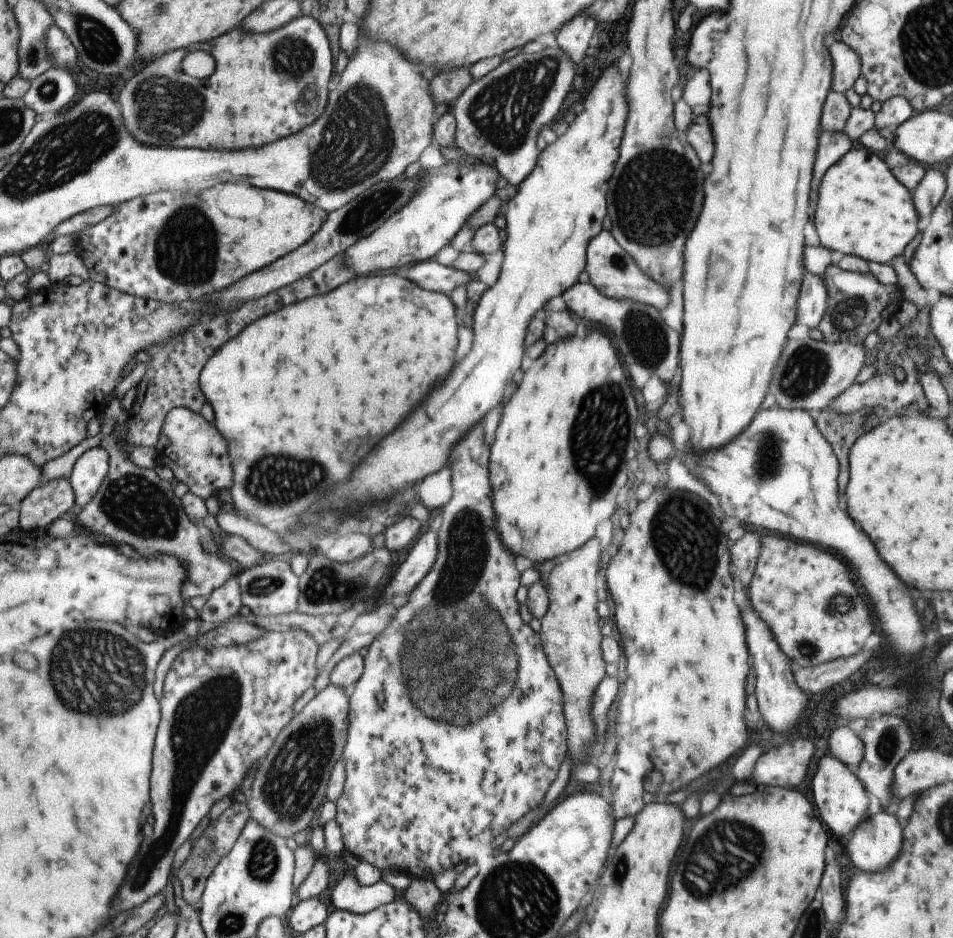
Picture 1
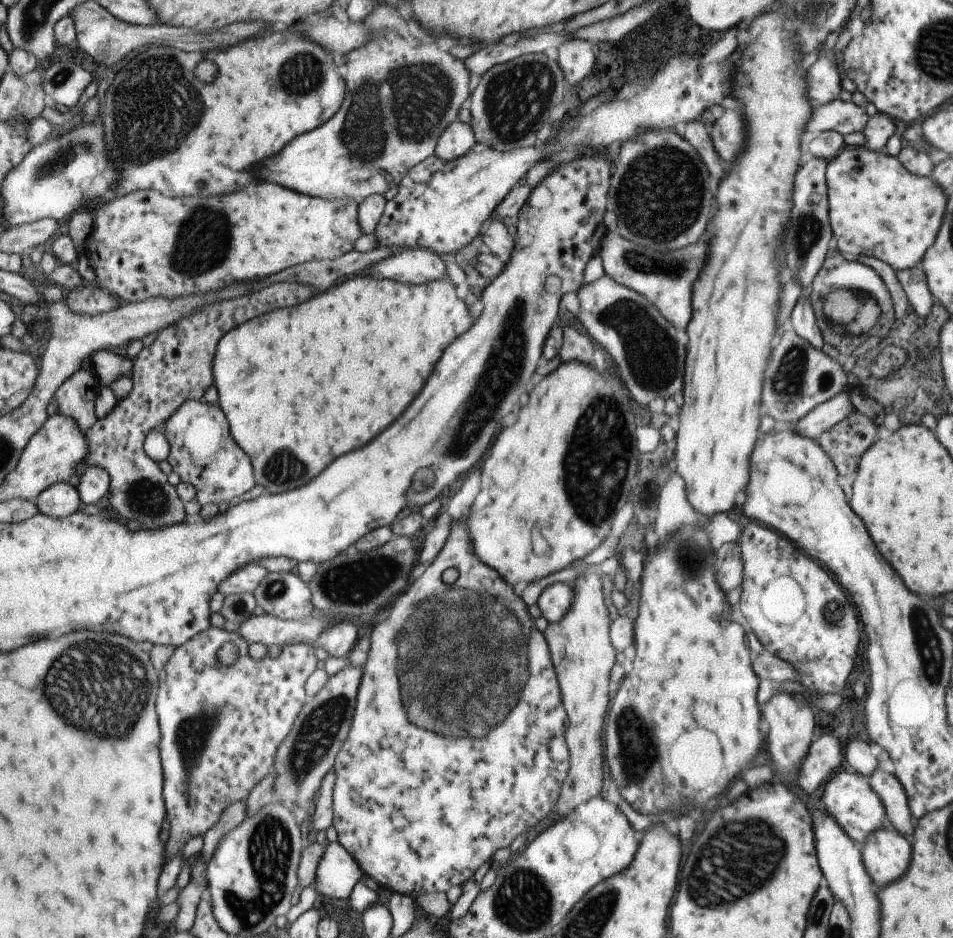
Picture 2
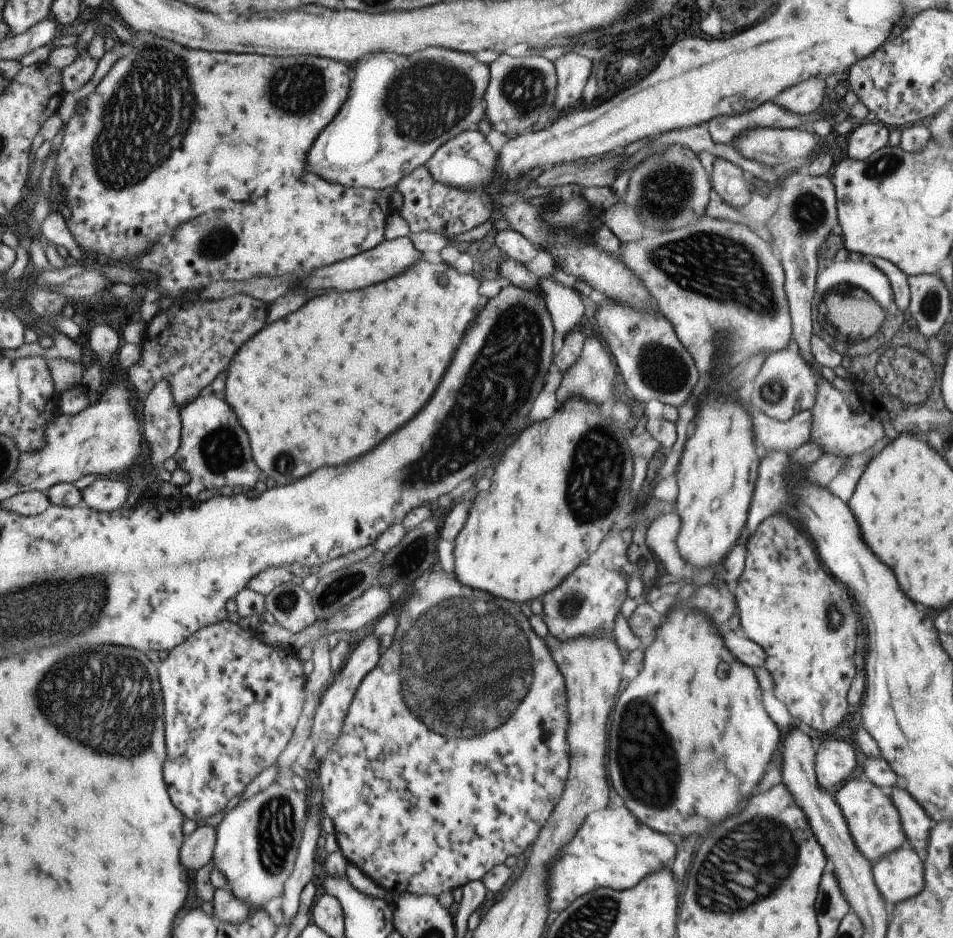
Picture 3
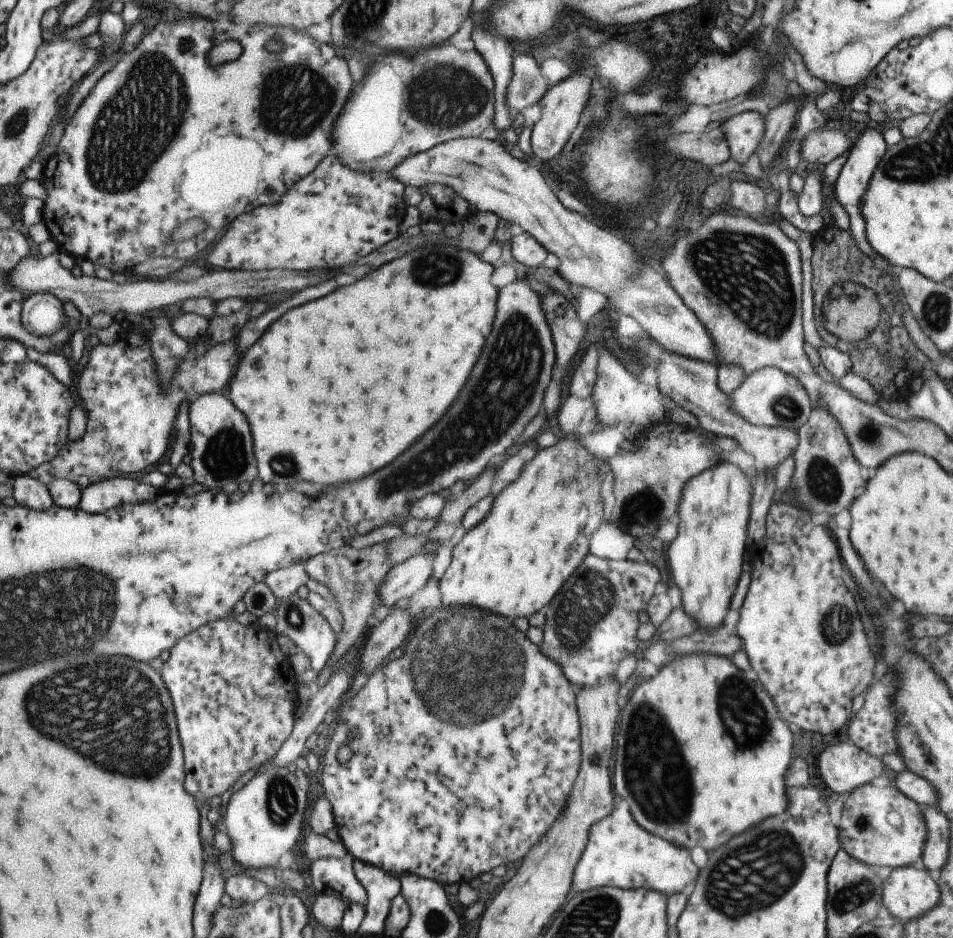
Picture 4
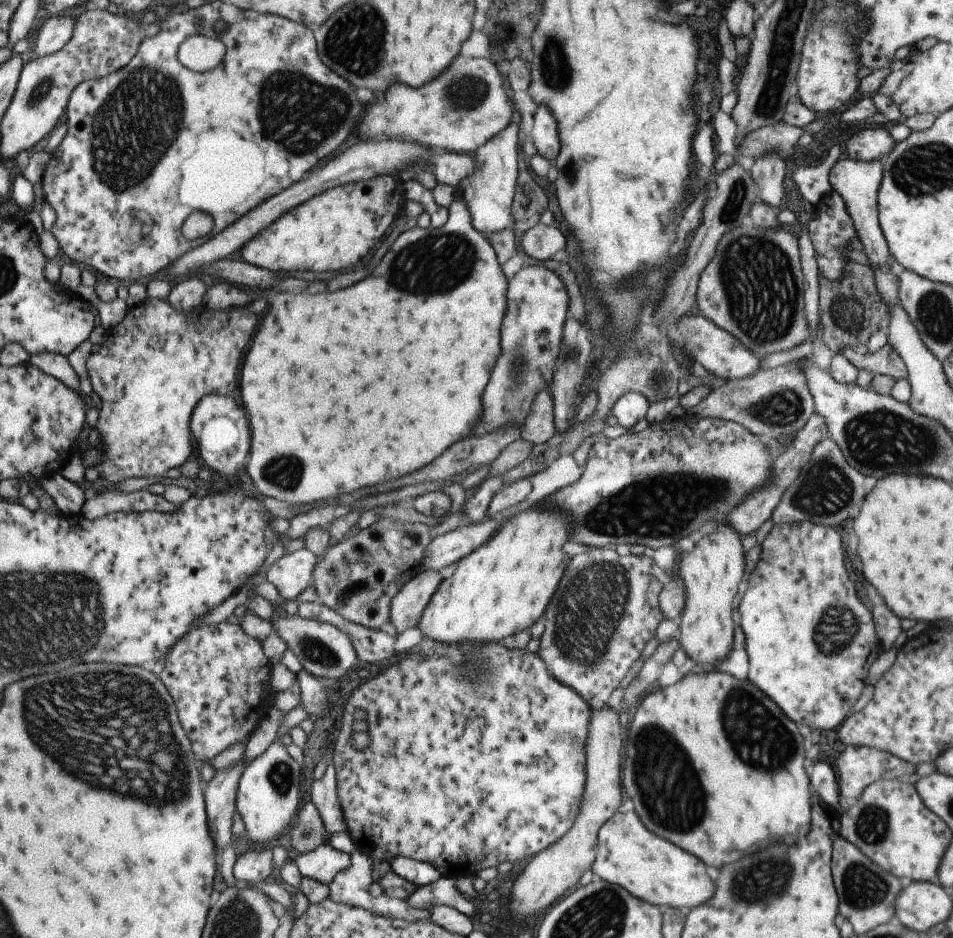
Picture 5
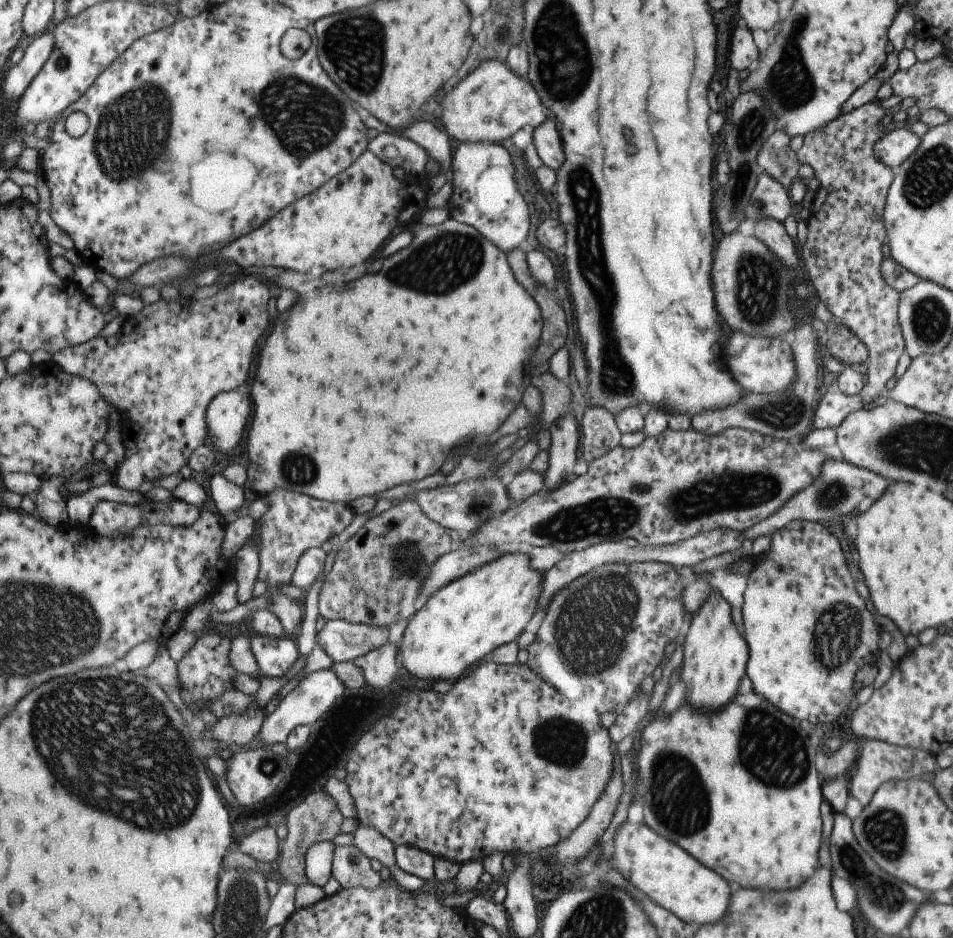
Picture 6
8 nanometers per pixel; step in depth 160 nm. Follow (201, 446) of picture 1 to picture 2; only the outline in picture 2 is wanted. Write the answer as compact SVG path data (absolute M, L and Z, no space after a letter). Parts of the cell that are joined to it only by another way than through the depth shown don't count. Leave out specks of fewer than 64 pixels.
M188 400L182 402L178 409L164 422L162 434L169 445L167 462L172 471L180 478L180 482L187 483L194 488L194 499L203 506L203 504L217 504L221 500L229 500L237 494L247 492L253 488L253 474L247 456L241 452L237 443L231 438L228 422L223 411L217 405L207 404L204 400Z

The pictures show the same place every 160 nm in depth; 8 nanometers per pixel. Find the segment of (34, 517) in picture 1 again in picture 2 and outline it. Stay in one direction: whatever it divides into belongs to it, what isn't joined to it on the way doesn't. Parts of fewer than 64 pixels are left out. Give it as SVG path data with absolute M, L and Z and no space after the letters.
M65 481L50 484L41 490L33 501L37 513L54 519L62 519L75 513L80 503L76 488Z

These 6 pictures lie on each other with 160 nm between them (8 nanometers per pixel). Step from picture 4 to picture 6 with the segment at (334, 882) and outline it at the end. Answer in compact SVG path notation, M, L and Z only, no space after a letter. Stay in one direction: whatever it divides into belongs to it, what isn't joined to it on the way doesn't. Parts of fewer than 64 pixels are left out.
M321 841L313 844L304 854L304 875L312 885L322 887L332 871L334 844Z

